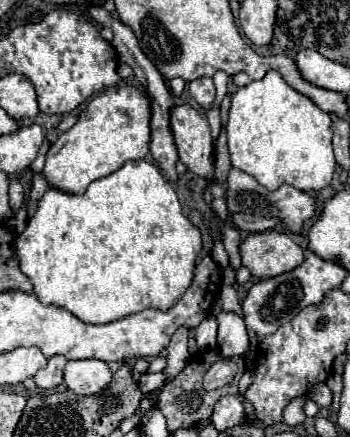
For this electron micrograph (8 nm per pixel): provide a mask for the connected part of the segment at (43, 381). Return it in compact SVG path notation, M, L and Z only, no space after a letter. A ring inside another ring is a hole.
M55 355L49 359L47 367L43 367L41 371L37 371L37 375L33 377L37 387L41 389L55 389L63 383L63 367L65 367L67 359L63 355Z

